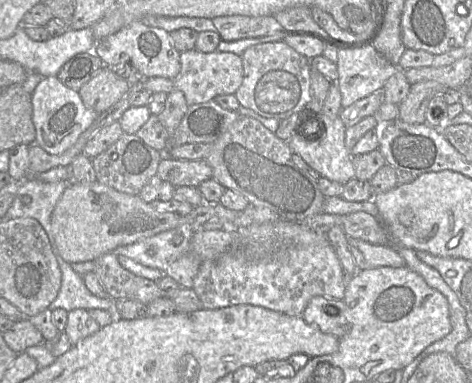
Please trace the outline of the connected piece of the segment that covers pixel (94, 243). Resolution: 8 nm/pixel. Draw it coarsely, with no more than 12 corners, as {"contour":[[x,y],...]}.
{"contour":[[73,182],[52,215],[72,264],[183,224],[232,225],[238,212],[203,202],[158,212],[138,195]]}

